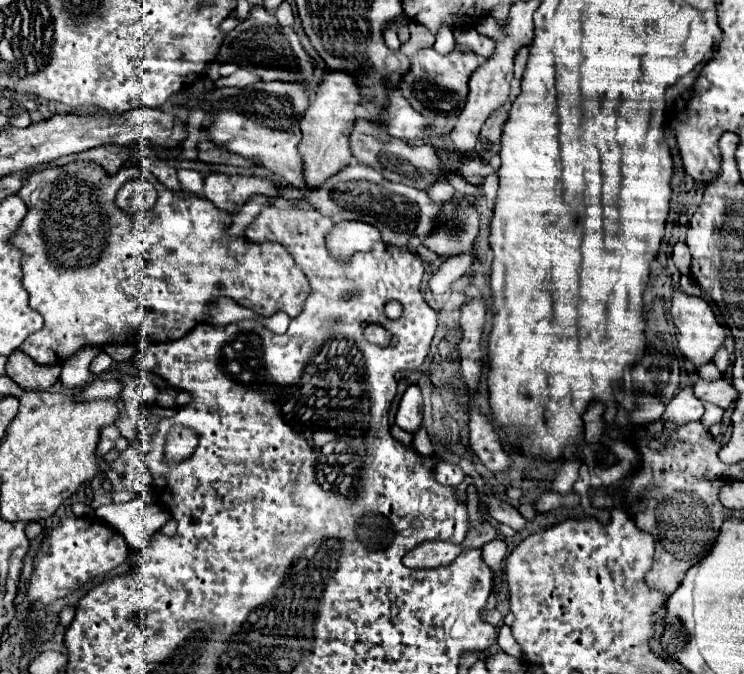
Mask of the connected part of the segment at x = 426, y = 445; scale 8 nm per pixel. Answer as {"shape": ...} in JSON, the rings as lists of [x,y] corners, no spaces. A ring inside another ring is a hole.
{"shape":[[[420,426],[416,432],[414,432],[414,440],[412,440],[412,446],[420,452],[420,454],[432,454],[434,448],[432,448],[432,442],[428,438],[428,432],[424,426]]]}

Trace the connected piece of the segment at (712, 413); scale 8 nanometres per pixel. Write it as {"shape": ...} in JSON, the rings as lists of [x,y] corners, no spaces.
{"shape":[[[708,404],[706,406],[706,412],[704,412],[704,416],[702,416],[700,422],[704,424],[706,430],[710,430],[714,424],[720,424],[722,416],[724,416],[724,410],[722,408],[718,408],[716,404]]]}

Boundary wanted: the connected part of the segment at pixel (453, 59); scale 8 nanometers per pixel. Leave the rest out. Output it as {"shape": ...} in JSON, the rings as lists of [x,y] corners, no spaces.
{"shape":[[[426,48],[414,54],[410,62],[412,62],[412,68],[400,82],[402,96],[428,120],[436,120],[440,114],[458,116],[468,98],[470,74],[478,64],[482,64],[482,60],[474,52],[452,50],[448,56],[440,56],[432,48]]]}

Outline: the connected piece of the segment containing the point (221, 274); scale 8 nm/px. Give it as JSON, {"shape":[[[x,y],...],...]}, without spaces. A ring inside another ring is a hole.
{"shape":[[[72,162],[66,166],[52,166],[52,168],[44,168],[38,172],[32,172],[30,176],[24,178],[24,184],[18,192],[18,196],[24,200],[24,204],[28,206],[28,214],[22,222],[20,232],[12,238],[12,244],[16,244],[22,252],[24,252],[24,278],[22,284],[26,288],[26,292],[30,294],[30,308],[36,310],[42,318],[44,318],[44,326],[42,330],[30,334],[24,344],[18,348],[24,354],[28,354],[36,364],[42,366],[56,366],[62,364],[66,358],[74,356],[78,350],[86,348],[86,346],[104,346],[104,344],[130,344],[136,348],[144,348],[142,344],[156,344],[156,342],[172,342],[172,340],[180,340],[182,336],[186,336],[196,324],[204,322],[206,318],[206,304],[210,300],[214,300],[216,296],[230,296],[234,298],[238,304],[254,310],[260,316],[272,316],[278,310],[284,310],[288,316],[298,316],[302,310],[302,302],[306,300],[306,296],[310,294],[308,288],[308,280],[304,278],[302,270],[294,264],[292,256],[276,242],[264,242],[264,244],[254,244],[246,238],[234,238],[234,236],[226,236],[224,228],[230,224],[230,216],[226,212],[220,212],[210,200],[194,196],[194,194],[186,194],[186,192],[170,192],[166,186],[158,184],[152,174],[144,172],[140,166],[130,166],[130,170],[120,170],[116,174],[108,174],[104,172],[104,168],[100,168],[100,164],[92,164],[92,162]],[[134,178],[146,178],[152,180],[156,184],[156,188],[160,188],[162,192],[158,194],[158,198],[162,198],[162,202],[156,202],[154,208],[146,210],[146,212],[138,212],[138,214],[126,214],[120,212],[120,208],[116,208],[116,194],[118,190]]]}

